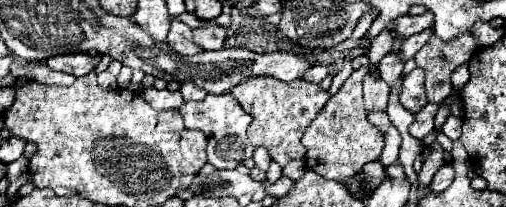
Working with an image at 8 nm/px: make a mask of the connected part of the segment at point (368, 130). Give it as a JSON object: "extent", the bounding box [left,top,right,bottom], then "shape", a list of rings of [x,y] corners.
{"extent":[302,67,384,181],"shape":[[[368,67],[356,69],[344,81],[340,91],[328,99],[302,137],[302,145],[306,147],[306,167],[332,181],[346,181],[358,173],[364,163],[376,161],[384,147],[384,135],[366,119],[366,109],[362,105],[362,79],[366,75]]]}

